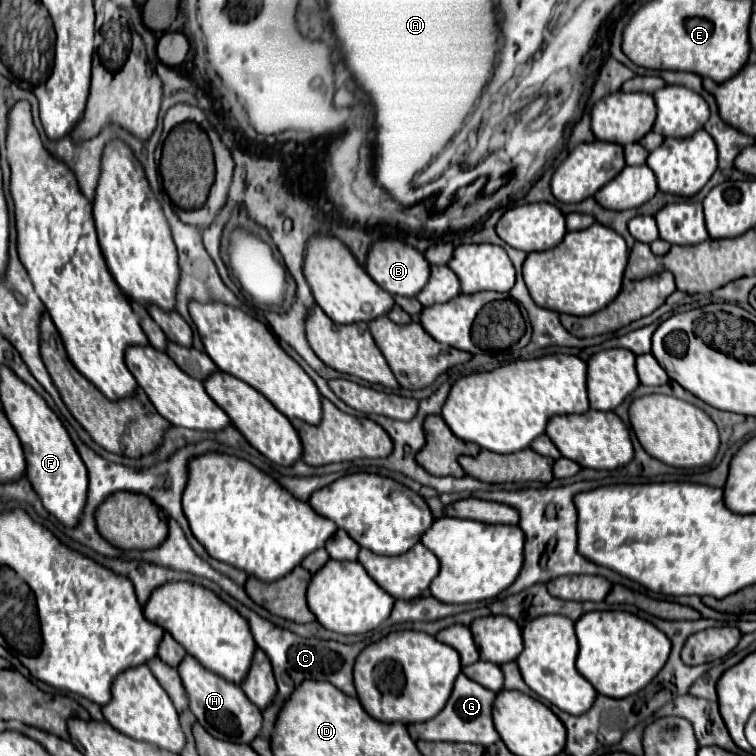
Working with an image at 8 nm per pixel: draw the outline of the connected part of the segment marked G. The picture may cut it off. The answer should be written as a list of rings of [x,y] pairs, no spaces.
[[[458,674],[458,680],[454,684],[454,692],[446,704],[446,708],[434,716],[434,720],[426,724],[414,724],[416,740],[430,740],[430,742],[472,742],[480,744],[484,748],[496,744],[500,740],[500,734],[494,728],[492,722],[492,706],[494,706],[496,694],[490,692],[488,688],[480,686],[478,682],[470,680],[464,674]]]

